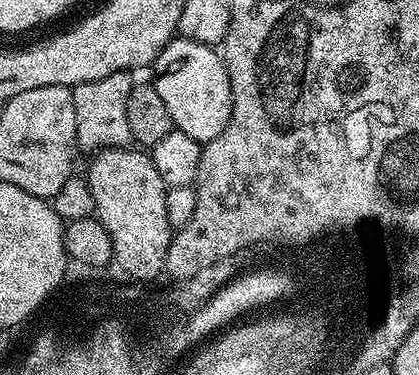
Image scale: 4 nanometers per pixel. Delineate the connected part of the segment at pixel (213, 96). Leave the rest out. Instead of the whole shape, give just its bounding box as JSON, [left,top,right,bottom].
[151,36,233,143]

